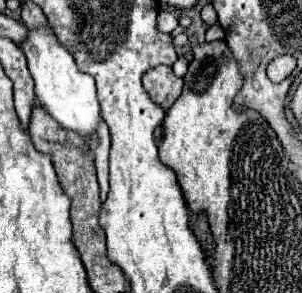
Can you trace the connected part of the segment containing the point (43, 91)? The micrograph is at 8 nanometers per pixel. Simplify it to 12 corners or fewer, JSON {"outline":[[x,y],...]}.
{"outline":[[49,26],[21,44],[37,102],[91,146],[101,122],[93,78]]}

